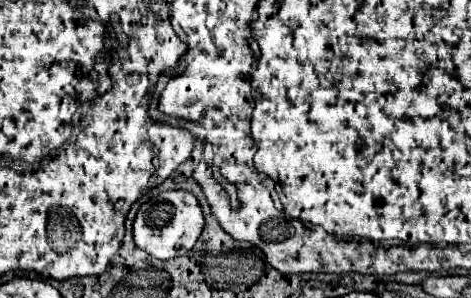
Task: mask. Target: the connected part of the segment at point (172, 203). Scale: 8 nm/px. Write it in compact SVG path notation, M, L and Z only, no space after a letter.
M183 190L161 192L139 206L133 222L133 242L137 244L137 248L145 250L147 254L159 260L171 260L175 256L183 256L191 252L203 226L205 226L203 212L199 208L197 198L191 192L183 192Z

